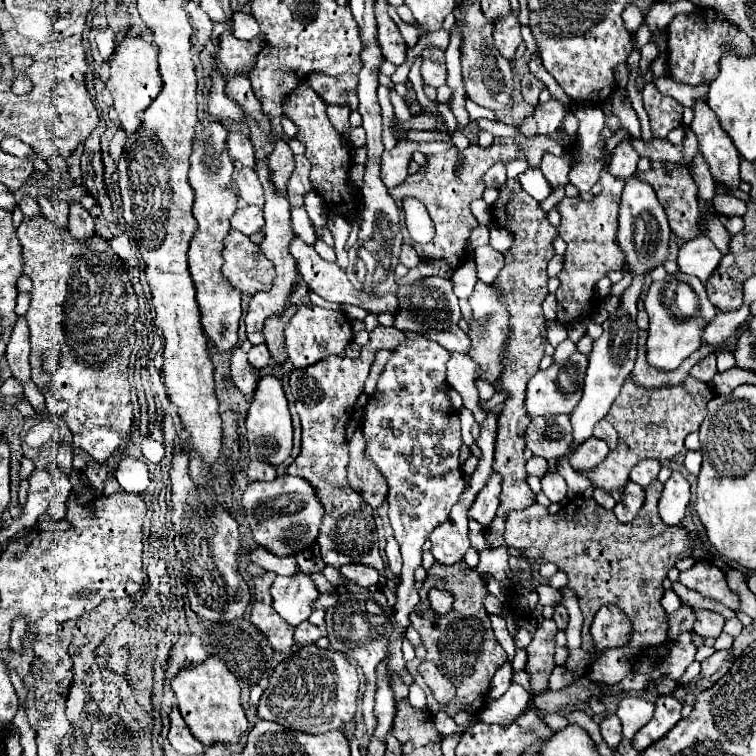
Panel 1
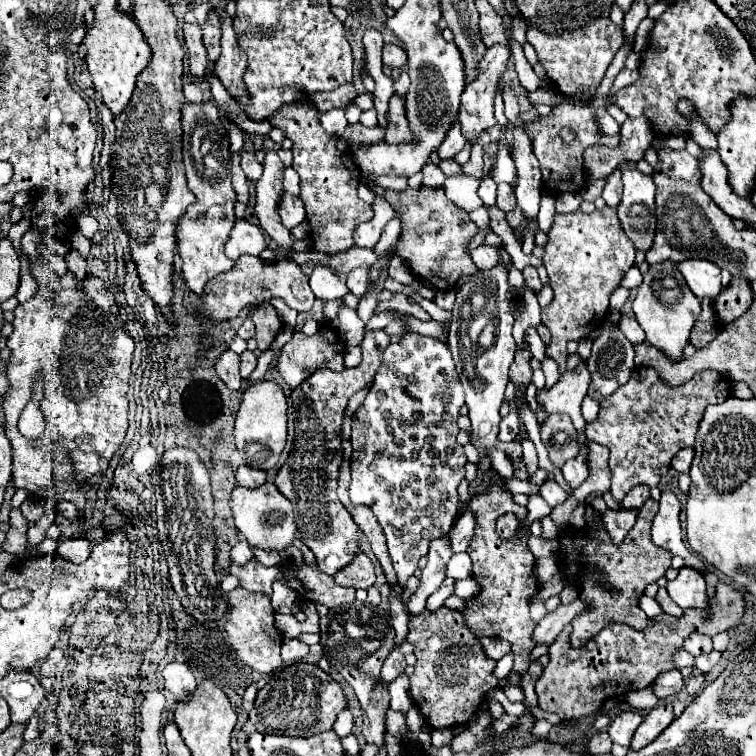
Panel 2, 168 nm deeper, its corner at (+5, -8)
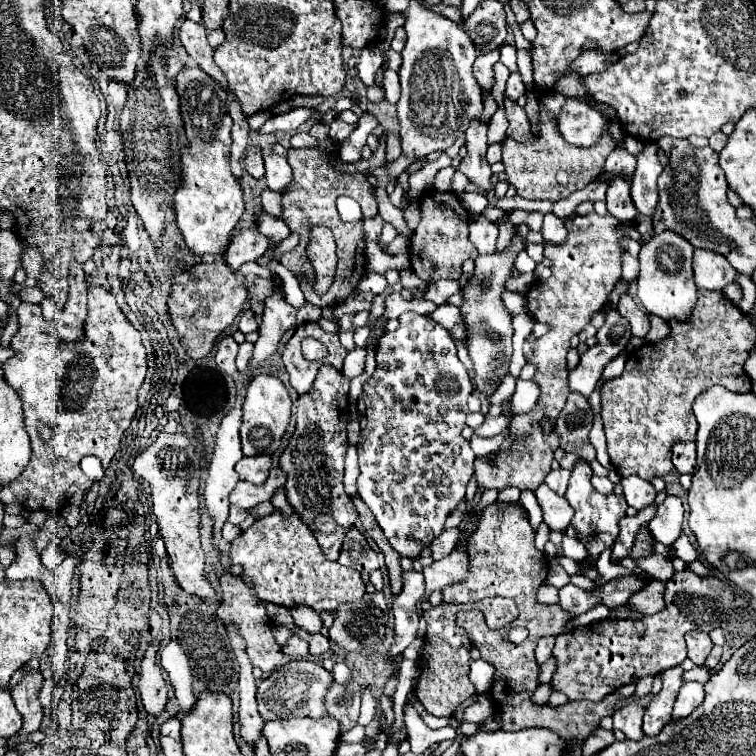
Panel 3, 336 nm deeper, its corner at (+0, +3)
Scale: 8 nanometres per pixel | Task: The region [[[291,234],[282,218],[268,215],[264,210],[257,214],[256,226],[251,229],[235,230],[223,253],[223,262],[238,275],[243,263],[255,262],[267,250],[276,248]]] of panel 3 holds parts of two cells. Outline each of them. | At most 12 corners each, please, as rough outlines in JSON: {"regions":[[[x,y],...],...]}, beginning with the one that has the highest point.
{"regions":[[[257,214],[255,229],[276,248],[291,234],[282,218]],[[255,227],[231,234],[223,262],[238,275],[258,261],[269,240]]]}

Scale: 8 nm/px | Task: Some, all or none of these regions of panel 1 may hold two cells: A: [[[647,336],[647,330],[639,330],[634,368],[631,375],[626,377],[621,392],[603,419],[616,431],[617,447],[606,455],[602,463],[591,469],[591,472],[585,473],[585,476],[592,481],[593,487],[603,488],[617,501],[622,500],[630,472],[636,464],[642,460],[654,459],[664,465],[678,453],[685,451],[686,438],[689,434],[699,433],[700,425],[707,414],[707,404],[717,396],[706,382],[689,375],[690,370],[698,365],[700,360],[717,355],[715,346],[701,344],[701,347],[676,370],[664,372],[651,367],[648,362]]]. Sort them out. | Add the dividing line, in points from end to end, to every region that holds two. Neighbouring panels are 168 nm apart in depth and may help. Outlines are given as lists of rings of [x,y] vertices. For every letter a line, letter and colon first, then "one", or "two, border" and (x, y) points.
A: two, border (688, 374), (678, 385), (655, 387), (653, 389), (648, 389), (636, 383), (632, 375)

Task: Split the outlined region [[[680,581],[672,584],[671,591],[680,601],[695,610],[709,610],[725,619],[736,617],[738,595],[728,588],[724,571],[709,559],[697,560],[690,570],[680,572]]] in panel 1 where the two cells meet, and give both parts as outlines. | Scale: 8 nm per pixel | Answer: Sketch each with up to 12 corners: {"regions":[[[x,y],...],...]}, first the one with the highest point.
{"regions":[[[709,559],[680,572],[679,584],[739,610],[724,571]],[[672,584],[680,601],[694,611],[709,610],[725,619],[737,615],[734,610],[685,588]]]}

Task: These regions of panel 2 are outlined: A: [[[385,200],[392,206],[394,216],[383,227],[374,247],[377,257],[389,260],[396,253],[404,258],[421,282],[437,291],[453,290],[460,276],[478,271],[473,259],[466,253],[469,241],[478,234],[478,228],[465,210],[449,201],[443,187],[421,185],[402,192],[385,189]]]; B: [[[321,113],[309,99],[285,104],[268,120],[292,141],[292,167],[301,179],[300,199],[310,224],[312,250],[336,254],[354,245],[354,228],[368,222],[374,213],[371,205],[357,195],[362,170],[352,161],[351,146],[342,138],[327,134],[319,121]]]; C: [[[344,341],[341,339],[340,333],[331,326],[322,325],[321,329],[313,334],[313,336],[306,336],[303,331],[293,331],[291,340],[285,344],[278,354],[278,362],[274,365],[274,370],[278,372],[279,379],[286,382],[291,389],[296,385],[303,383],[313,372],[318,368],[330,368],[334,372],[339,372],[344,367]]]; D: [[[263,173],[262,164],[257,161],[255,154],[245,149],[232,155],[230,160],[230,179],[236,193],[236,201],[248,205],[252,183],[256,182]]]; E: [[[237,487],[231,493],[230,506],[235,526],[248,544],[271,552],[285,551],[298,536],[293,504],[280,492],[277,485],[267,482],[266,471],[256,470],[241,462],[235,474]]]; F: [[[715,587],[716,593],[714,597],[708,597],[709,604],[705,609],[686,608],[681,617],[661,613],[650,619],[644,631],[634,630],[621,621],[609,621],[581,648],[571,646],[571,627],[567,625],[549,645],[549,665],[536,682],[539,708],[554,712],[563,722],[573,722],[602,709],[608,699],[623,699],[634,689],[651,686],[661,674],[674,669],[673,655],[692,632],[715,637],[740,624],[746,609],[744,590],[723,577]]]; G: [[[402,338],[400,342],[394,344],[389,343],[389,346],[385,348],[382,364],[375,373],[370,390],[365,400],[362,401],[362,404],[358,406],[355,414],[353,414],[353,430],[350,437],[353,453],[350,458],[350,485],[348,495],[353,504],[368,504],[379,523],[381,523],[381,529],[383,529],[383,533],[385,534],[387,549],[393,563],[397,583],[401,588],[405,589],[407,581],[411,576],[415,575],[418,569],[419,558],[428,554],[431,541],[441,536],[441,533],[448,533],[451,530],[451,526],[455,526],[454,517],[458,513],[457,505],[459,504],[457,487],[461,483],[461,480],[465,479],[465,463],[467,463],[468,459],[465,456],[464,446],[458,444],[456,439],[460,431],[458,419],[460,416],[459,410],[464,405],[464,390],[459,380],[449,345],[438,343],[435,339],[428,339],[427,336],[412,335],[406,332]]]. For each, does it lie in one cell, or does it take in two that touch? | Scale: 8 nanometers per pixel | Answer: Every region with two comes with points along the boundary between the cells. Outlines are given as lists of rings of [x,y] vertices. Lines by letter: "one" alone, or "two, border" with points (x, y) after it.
A: two, border (394, 215), (400, 223), (400, 234), (395, 244), (395, 252)
B: one
C: one
D: two, border (240, 153), (239, 165), (241, 171), (251, 183)
E: two, border (265, 480), (260, 485), (251, 488), (238, 485)
F: one
G: one

